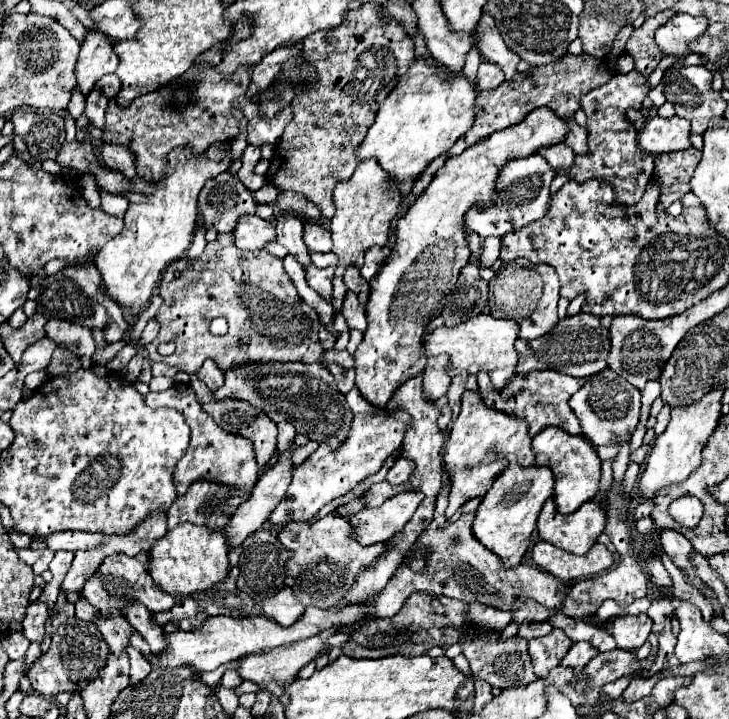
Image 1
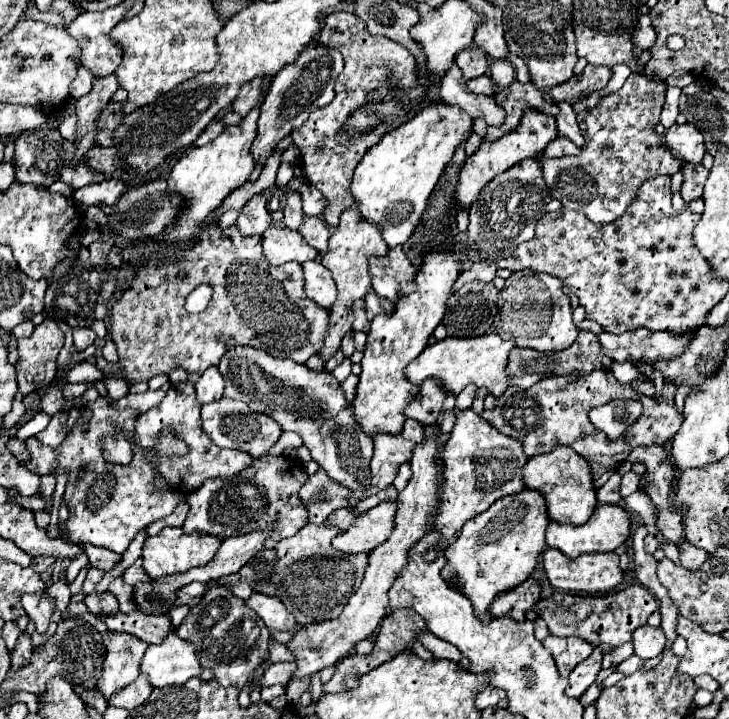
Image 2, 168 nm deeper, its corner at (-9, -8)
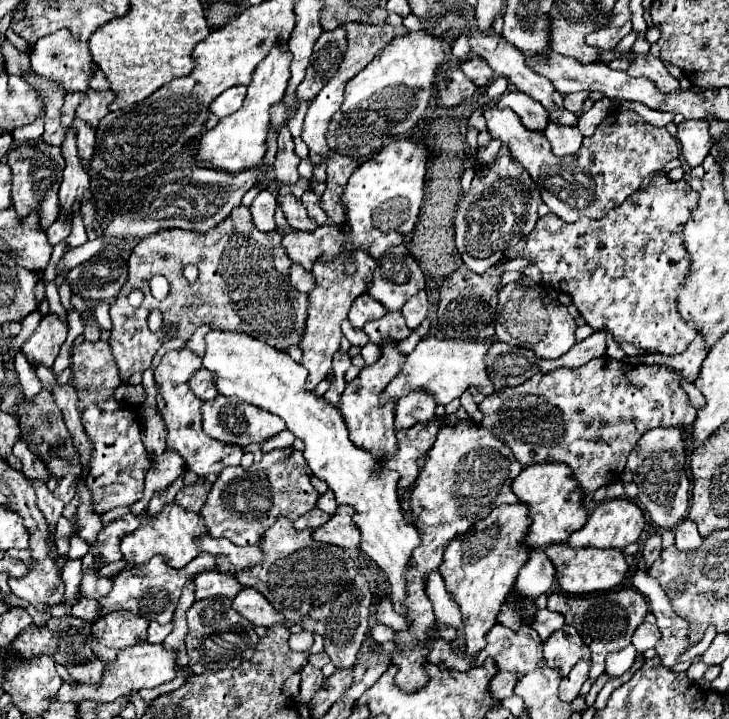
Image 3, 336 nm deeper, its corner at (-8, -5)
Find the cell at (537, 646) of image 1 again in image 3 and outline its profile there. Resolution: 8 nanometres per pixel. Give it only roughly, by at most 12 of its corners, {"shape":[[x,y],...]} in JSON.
{"shape":[[572,625],[544,641],[544,659],[566,675],[590,651]]}

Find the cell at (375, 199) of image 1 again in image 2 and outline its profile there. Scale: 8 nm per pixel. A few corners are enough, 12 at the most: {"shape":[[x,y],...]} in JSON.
{"shape":[[357,206],[341,214],[321,264],[337,284],[319,350],[327,362],[371,288],[371,256],[389,252]]}

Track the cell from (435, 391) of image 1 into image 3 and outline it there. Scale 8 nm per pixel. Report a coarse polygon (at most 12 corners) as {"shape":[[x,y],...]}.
{"shape":[[418,389],[398,399],[396,429],[434,419],[436,401]]}

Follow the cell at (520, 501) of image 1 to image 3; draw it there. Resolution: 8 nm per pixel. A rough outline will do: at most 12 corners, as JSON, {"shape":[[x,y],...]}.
{"shape":[[524,503],[500,505],[444,551],[466,653],[530,559]]}

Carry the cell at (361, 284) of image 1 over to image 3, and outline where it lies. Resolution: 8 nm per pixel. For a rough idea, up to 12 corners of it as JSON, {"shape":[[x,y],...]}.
{"shape":[[400,311],[364,325],[372,343],[402,341],[410,335]]}

